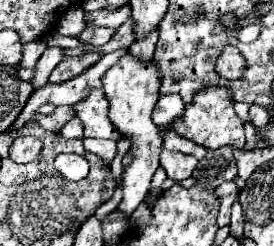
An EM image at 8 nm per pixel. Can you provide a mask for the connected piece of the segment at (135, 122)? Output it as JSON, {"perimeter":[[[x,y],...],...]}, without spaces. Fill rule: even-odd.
{"perimeter":[[[128,53],[112,69],[108,69],[108,73],[102,77],[102,87],[104,87],[106,99],[110,103],[108,117],[110,117],[112,125],[120,131],[122,139],[130,141],[130,163],[124,167],[122,181],[120,181],[122,201],[116,207],[116,211],[130,217],[148,193],[150,179],[154,177],[154,173],[158,169],[158,155],[162,151],[160,129],[152,121],[152,109],[160,97],[160,93],[158,93],[160,79],[158,79],[154,61],[144,63],[144,61],[134,59]]]}

